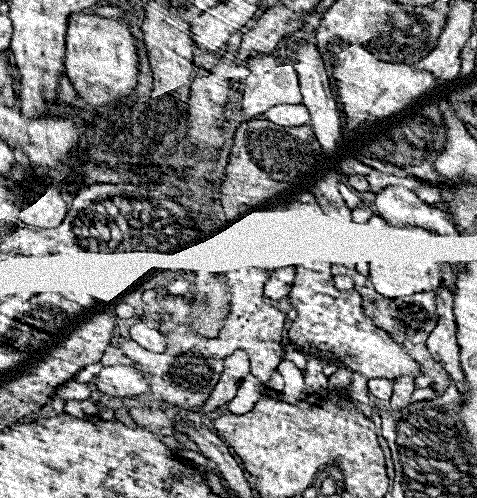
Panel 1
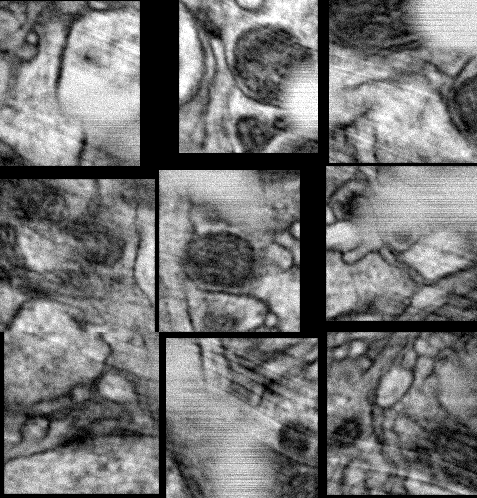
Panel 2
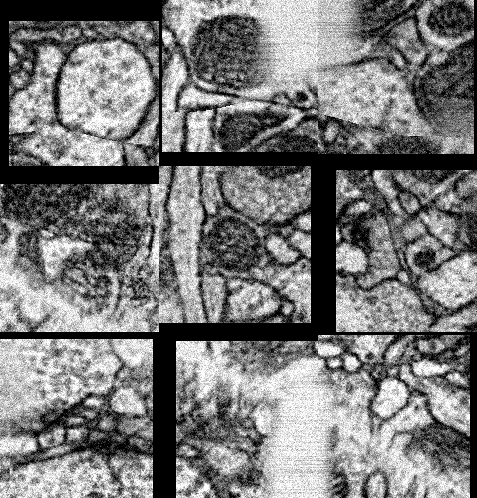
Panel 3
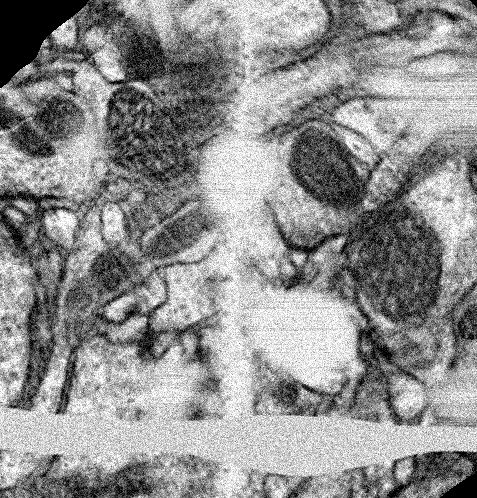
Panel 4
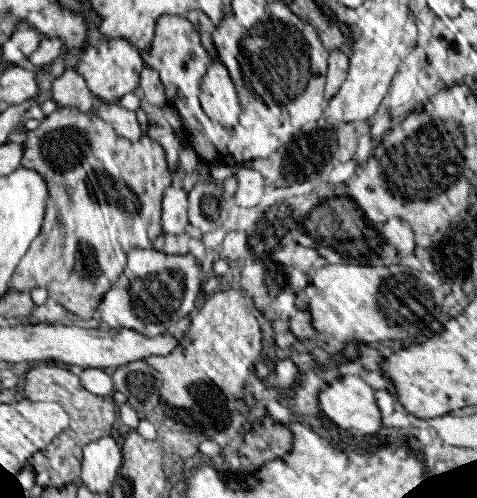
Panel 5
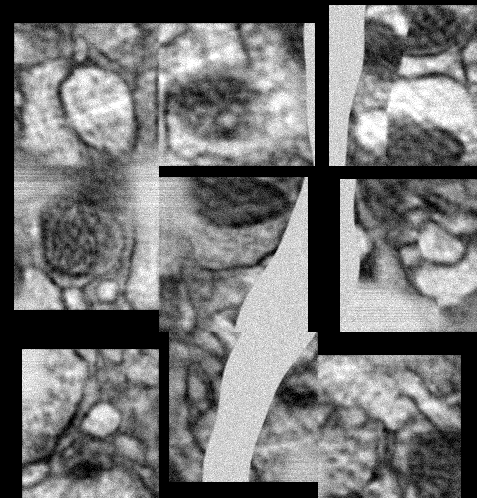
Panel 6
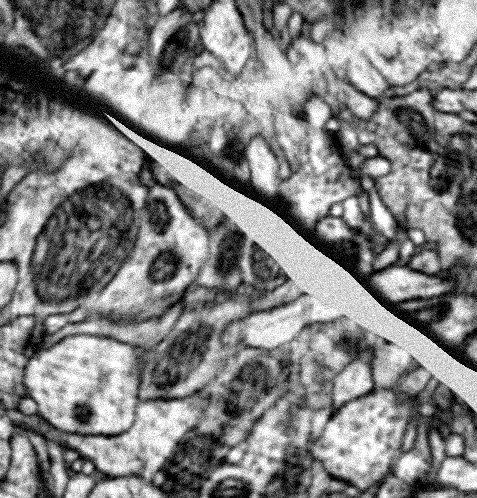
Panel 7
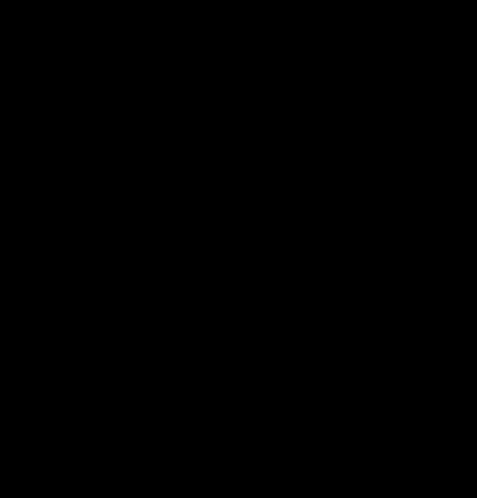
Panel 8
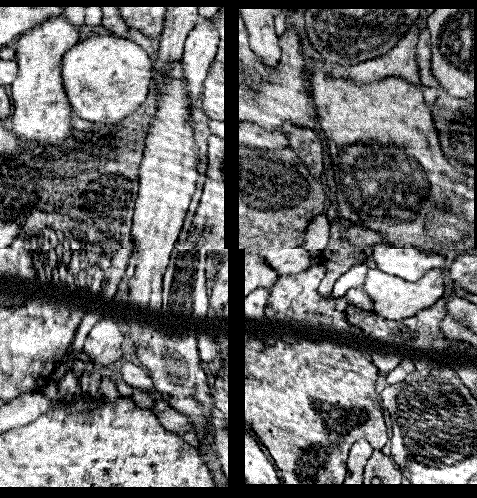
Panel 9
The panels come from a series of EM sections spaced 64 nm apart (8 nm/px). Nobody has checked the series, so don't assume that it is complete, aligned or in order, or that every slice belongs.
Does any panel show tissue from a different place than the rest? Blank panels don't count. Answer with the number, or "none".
5

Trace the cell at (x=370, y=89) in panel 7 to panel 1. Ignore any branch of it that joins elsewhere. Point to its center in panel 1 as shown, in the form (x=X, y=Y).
(x=382, y=388)

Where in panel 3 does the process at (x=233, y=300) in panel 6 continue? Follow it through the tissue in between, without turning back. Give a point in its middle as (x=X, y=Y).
(x=280, y=251)

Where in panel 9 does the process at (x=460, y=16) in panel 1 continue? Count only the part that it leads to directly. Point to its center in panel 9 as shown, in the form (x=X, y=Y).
(x=402, y=61)

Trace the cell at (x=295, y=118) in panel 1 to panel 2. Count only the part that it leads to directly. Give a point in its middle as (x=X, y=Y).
(x=256, y=130)

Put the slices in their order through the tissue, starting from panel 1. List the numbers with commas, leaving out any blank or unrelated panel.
1, 4, 9, 6, 3, 2, 7

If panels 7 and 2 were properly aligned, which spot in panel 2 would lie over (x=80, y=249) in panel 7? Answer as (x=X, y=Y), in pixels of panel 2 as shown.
(x=266, y=64)

